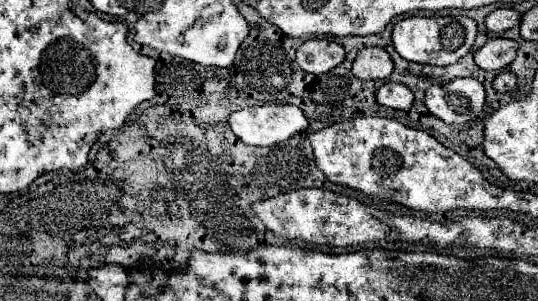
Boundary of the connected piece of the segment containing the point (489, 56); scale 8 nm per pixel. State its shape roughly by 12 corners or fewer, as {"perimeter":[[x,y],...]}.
{"perimeter":[[491,38],[475,52],[483,70],[503,70],[517,54],[519,44]]}

